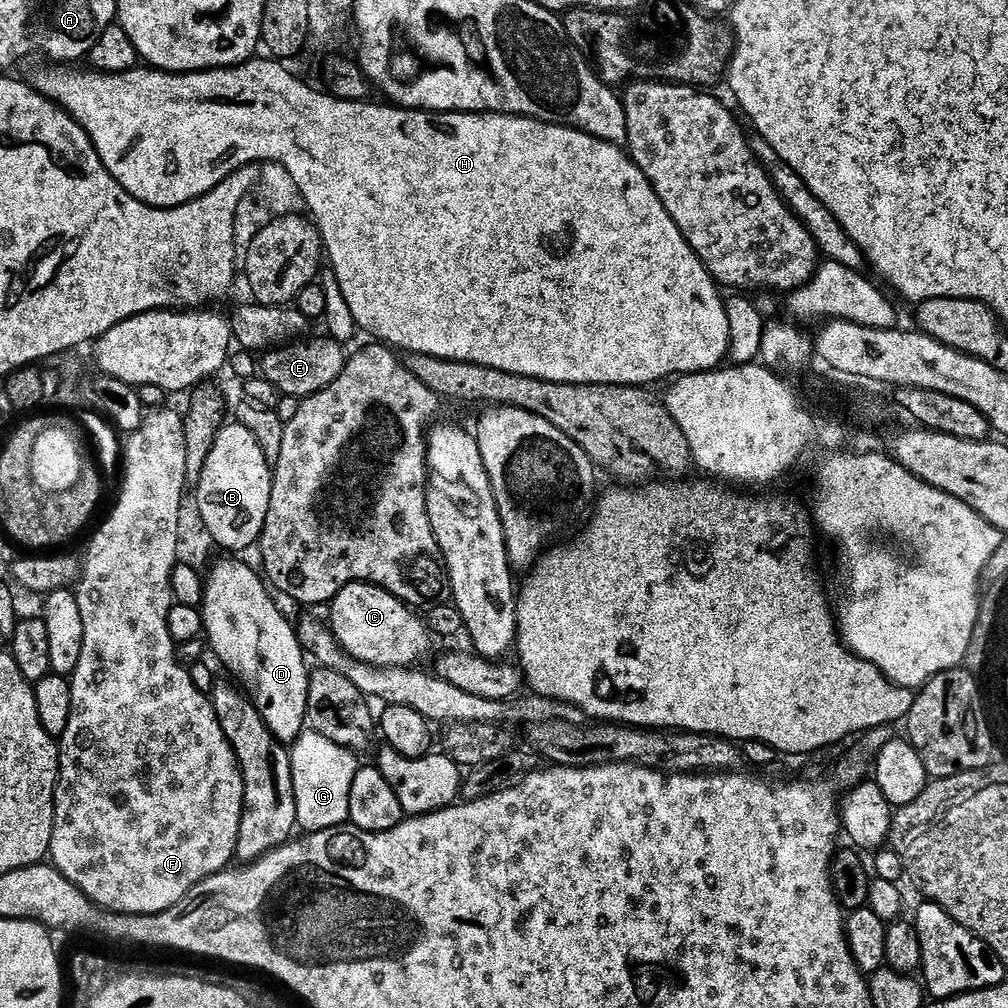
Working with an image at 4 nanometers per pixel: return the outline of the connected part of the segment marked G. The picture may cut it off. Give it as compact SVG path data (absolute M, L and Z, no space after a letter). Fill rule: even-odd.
M305 728L291 745L297 825L307 833L323 832L349 821L349 792L354 774L360 767L359 757L351 749L338 746L325 735Z

